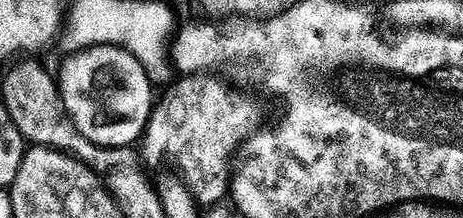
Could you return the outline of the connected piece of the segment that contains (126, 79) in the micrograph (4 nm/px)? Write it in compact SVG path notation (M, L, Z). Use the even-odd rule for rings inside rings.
M95 47L70 54L65 61L59 74L60 100L77 132L96 147L133 147L144 136L155 108L155 84L143 65L123 47Z

